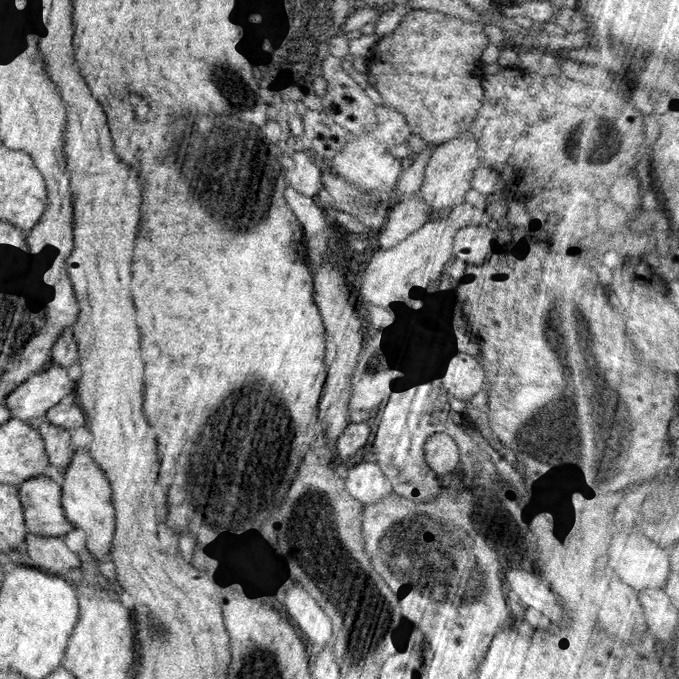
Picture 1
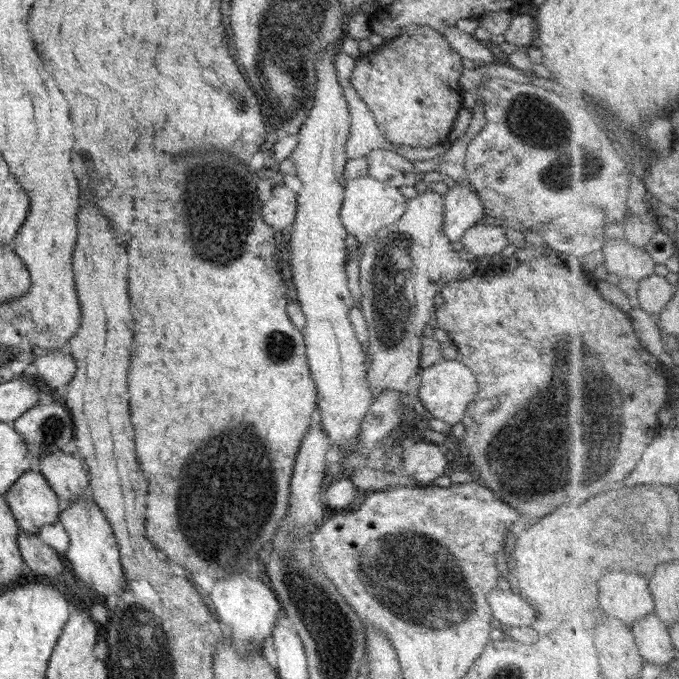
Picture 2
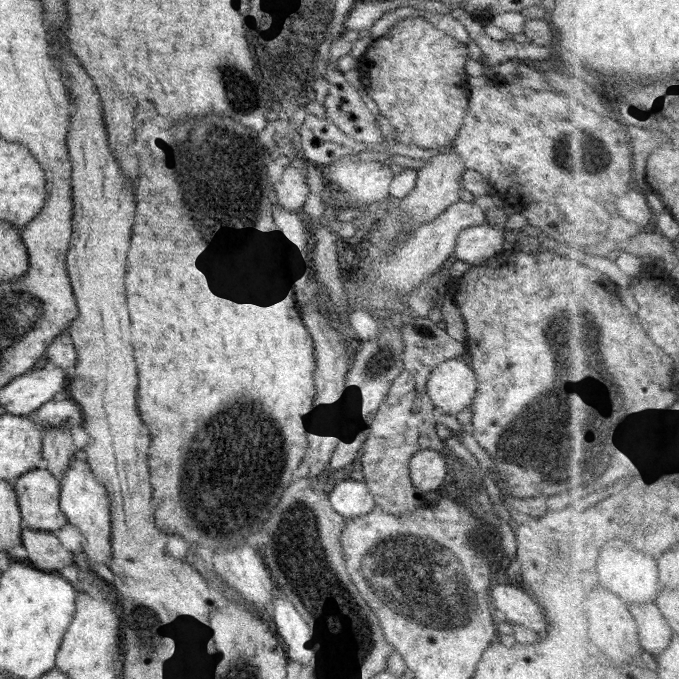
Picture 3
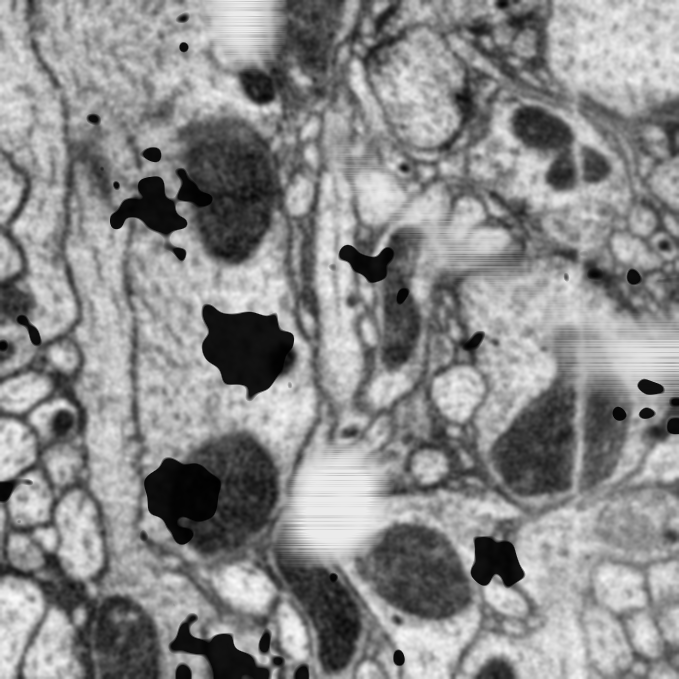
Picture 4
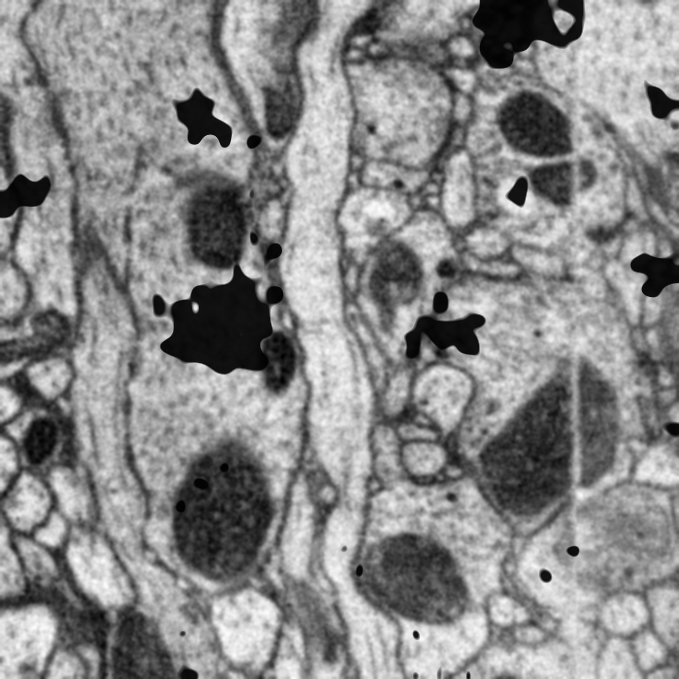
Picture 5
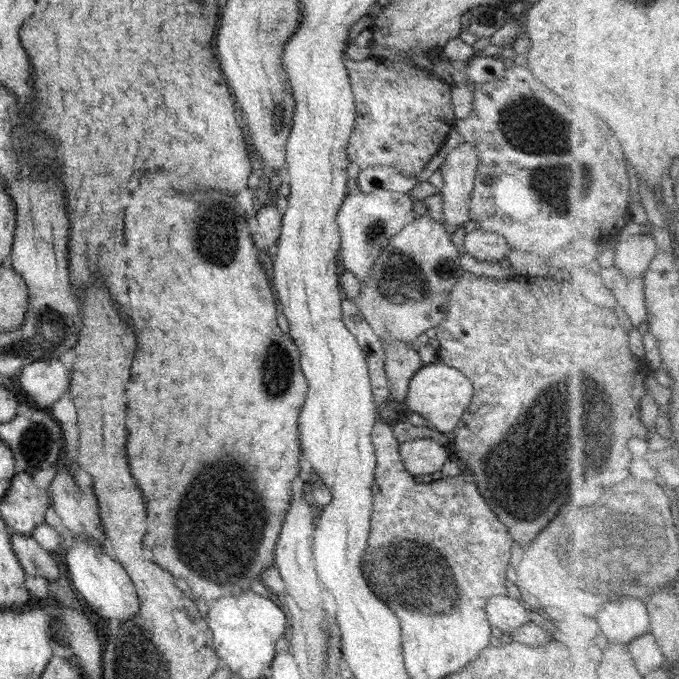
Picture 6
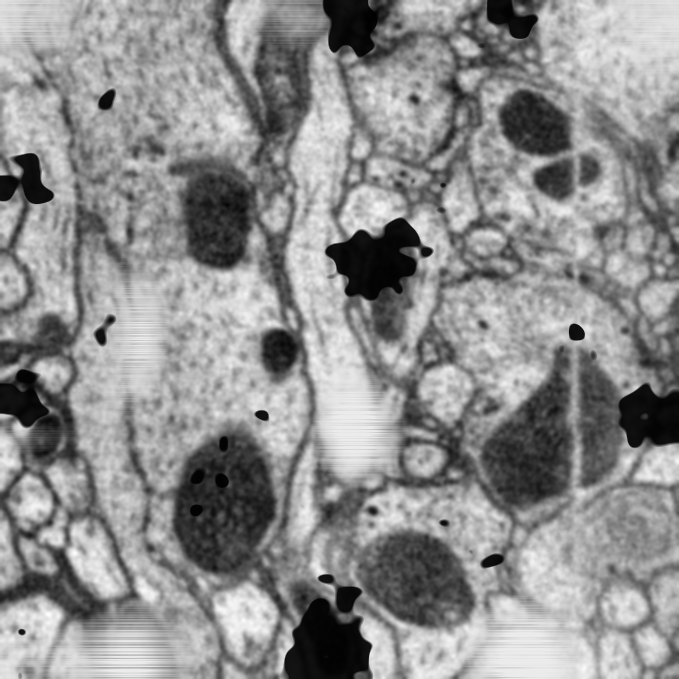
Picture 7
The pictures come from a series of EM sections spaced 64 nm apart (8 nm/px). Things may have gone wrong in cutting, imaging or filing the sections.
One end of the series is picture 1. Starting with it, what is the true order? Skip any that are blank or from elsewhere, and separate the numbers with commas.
1, 3, 4, 2, 7, 5, 6

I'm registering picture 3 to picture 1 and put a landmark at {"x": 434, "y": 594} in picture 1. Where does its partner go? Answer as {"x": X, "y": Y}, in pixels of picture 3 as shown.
{"x": 420, "y": 617}

